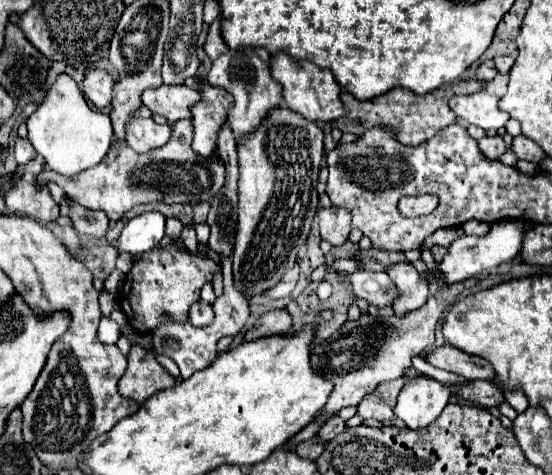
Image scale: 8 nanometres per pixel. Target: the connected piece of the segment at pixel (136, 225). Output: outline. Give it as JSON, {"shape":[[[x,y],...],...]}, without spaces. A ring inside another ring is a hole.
{"shape":[[[143,212],[131,218],[121,230],[115,250],[129,256],[139,256],[149,252],[161,242],[165,234],[165,216],[161,212]]]}

